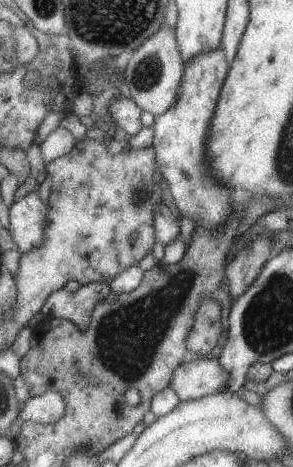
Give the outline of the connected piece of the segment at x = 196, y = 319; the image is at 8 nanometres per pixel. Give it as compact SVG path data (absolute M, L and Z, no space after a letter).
M204 297L194 311L186 337L186 350L208 355L221 338L220 305Z

